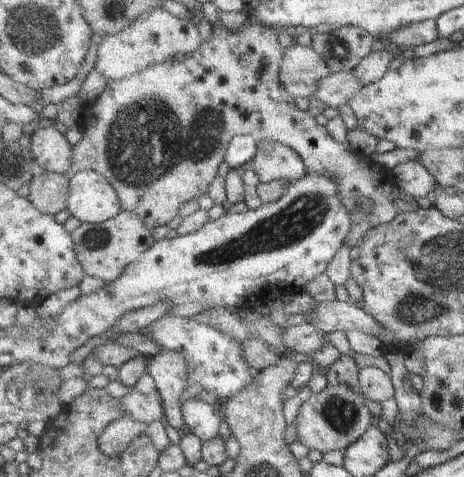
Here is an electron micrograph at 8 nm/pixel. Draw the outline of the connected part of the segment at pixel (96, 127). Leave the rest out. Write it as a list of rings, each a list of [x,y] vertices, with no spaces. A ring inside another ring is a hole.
[[[219,18],[215,24],[213,24],[213,28],[213,39],[204,41],[201,48],[193,55],[177,56],[176,58],[170,59],[168,62],[149,66],[145,71],[139,72],[129,79],[111,82],[107,84],[105,90],[95,102],[87,105],[80,105],[82,113],[84,114],[84,124],[81,128],[83,141],[72,148],[72,168],[69,174],[65,174],[65,176],[71,178],[82,171],[96,171],[97,173],[100,173],[109,183],[111,183],[115,188],[115,191],[120,195],[123,210],[135,212],[152,230],[157,226],[169,224],[175,216],[180,214],[181,206],[184,206],[185,202],[190,202],[194,199],[199,199],[201,196],[207,195],[211,182],[217,178],[219,166],[226,161],[228,149],[233,138],[236,138],[238,135],[250,135],[259,142],[274,141],[293,148],[297,154],[304,159],[305,165],[308,168],[308,174],[333,178],[333,181],[338,183],[341,201],[349,212],[351,212],[351,218],[353,220],[352,229],[346,238],[346,244],[351,247],[352,250],[355,249],[372,231],[379,229],[382,225],[391,223],[395,218],[398,218],[404,213],[415,213],[420,210],[419,202],[399,188],[389,173],[383,170],[375,172],[375,168],[373,168],[372,161],[369,158],[370,156],[362,155],[358,150],[345,150],[345,146],[339,144],[339,142],[329,134],[329,130],[327,130],[326,126],[321,126],[313,115],[310,115],[307,111],[303,112],[303,110],[299,110],[299,108],[295,106],[293,98],[285,91],[285,88],[280,82],[280,67],[284,58],[285,48],[280,42],[279,32],[256,22],[251,25],[248,24],[241,32],[234,34],[220,22]],[[363,198],[369,199],[374,204],[374,211],[372,211],[372,214],[369,217],[363,217],[358,212],[360,201]]]

